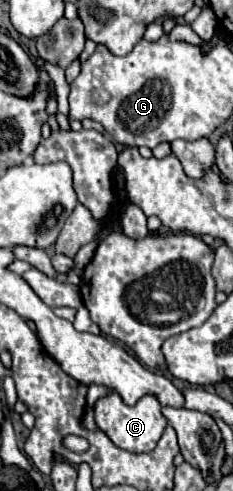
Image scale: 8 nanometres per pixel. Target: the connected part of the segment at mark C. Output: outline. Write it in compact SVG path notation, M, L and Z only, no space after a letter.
M111 392L95 402L95 422L97 422L99 430L103 430L117 448L123 448L123 450L135 452L135 454L153 450L167 426L167 420L161 414L161 404L155 396L143 396L135 406L127 406L127 404L123 404L123 400L117 392Z

